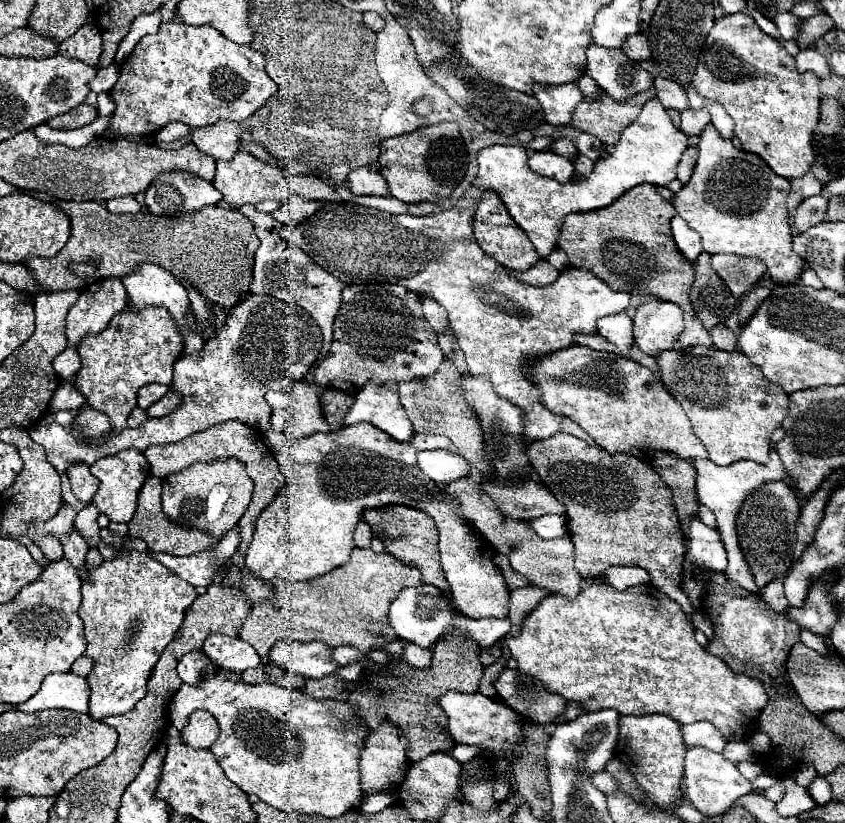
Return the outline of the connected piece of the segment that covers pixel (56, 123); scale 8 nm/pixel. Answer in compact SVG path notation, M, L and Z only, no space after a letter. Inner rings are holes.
M81 104L81 106L73 108L73 112L51 118L47 124L57 130L73 130L73 128L81 128L85 124L91 124L95 118L97 118L97 110L89 104Z

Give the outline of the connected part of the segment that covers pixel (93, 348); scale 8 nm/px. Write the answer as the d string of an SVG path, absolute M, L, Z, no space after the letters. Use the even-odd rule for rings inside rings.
M127 304L99 334L85 336L77 346L81 358L81 370L75 376L75 388L87 398L87 404L111 418L111 432L91 438L89 442L101 442L103 438L117 434L119 428L127 428L127 416L137 406L137 390L151 382L171 384L173 364L181 356L185 346L171 312L165 308L145 306L133 310Z

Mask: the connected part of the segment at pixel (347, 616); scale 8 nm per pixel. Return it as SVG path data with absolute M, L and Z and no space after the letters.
M355 548L351 560L317 580L291 582L291 580L271 580L277 588L277 596L253 608L249 620L243 624L239 636L249 642L261 658L267 656L269 648L281 638L291 638L299 642L321 640L331 648L337 644L353 644L357 650L367 654L373 648L387 646L397 638L389 626L389 606L397 594L407 586L421 586L421 570L397 560L393 554L375 554L373 550Z

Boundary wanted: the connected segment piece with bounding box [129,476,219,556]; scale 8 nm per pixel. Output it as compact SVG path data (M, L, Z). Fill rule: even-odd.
M149 476L145 480L141 492L139 492L137 512L129 520L129 534L145 540L151 552L165 552L165 554L171 554L171 556L191 556L195 552L203 552L203 550L209 550L209 548L219 544L219 538L211 536L203 530L183 528L183 526L175 524L173 520L167 520L167 516L161 510L161 480L155 478L155 476Z

